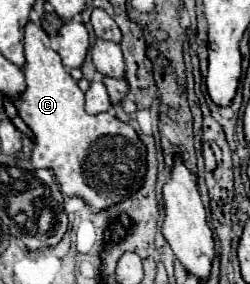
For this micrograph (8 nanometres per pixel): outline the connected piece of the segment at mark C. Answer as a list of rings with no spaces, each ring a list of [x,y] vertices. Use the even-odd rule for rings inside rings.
[[[34,23],[26,25],[24,53],[28,87],[16,107],[34,133],[30,163],[36,169],[52,169],[62,193],[84,199],[92,211],[104,211],[104,207],[112,207],[112,203],[120,203],[120,199],[138,191],[146,175],[146,145],[134,127],[114,115],[88,115],[84,111],[84,93],[52,49],[46,31]],[[106,135],[110,139],[100,139]]]

